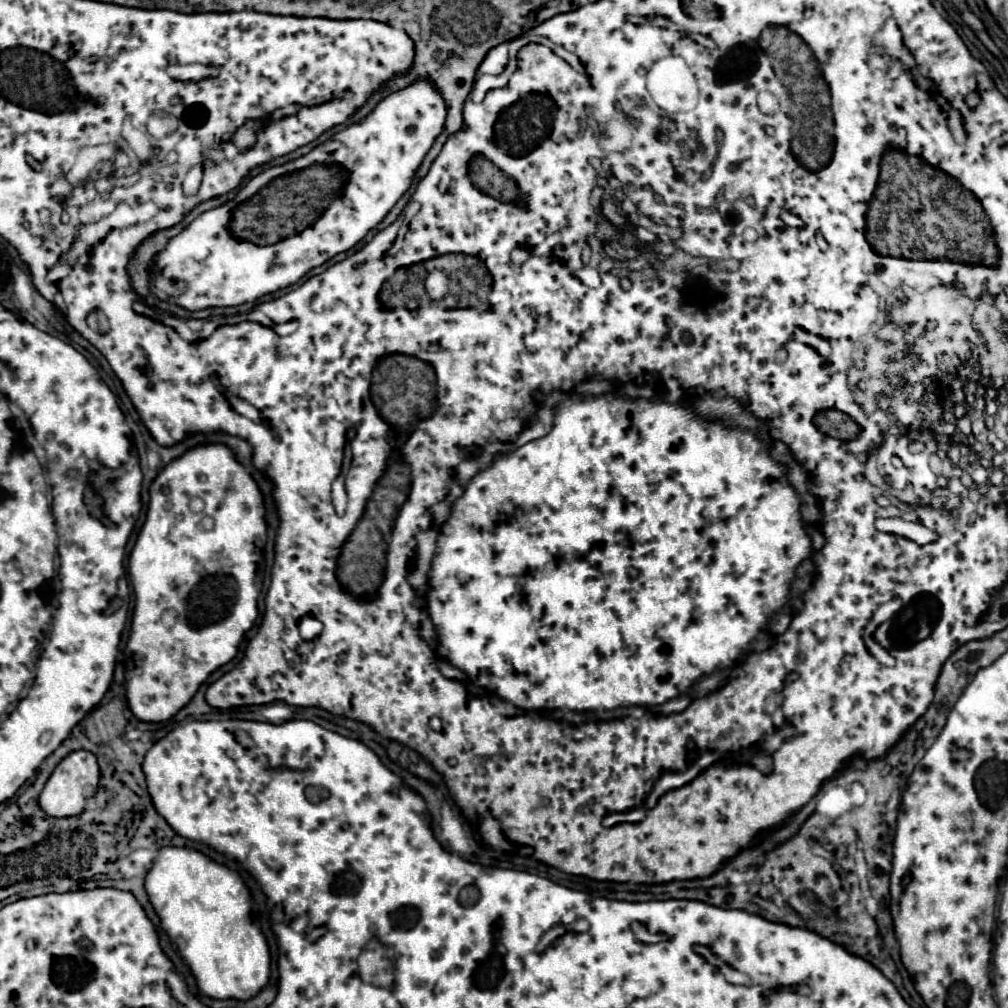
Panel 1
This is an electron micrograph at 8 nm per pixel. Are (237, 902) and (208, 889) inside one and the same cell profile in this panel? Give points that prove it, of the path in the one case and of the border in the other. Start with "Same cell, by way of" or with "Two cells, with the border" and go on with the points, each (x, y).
Same cell, by way of (222, 895)

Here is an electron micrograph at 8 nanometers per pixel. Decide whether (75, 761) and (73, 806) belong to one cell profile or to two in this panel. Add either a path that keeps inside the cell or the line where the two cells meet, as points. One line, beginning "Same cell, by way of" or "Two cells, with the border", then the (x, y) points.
Same cell, by way of (73, 784)

